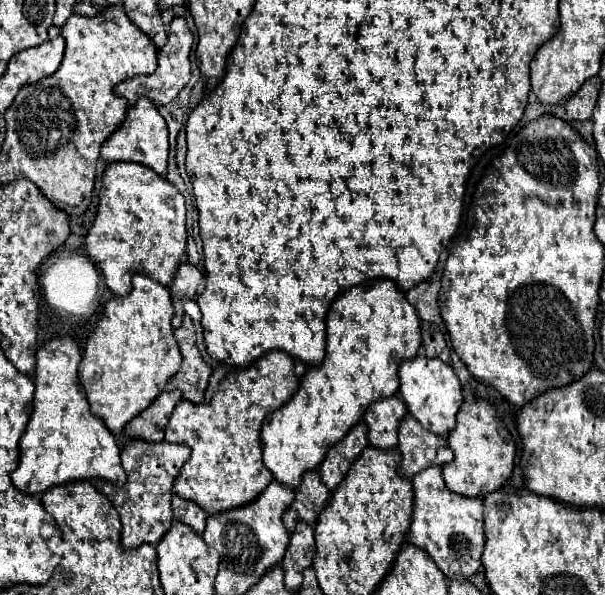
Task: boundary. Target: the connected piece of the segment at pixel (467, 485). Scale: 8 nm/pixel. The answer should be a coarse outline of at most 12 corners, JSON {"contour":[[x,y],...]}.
{"contour":[[486,399],[448,433],[446,487],[478,497],[512,473],[516,445]]}

